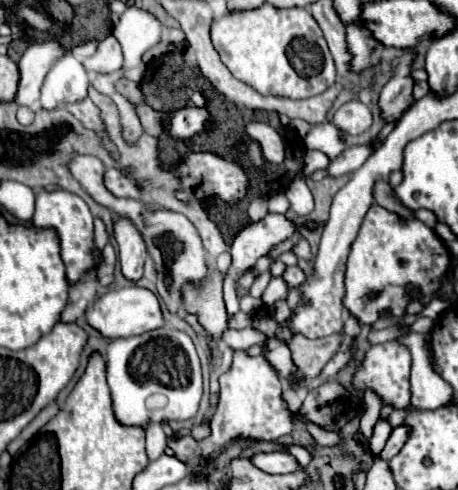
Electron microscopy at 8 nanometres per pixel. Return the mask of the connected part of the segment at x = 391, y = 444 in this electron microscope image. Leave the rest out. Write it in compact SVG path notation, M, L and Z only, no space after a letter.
M408 424L396 426L396 428L392 430L392 434L390 434L390 438L388 438L388 444L384 446L384 450L382 450L380 456L382 456L384 460L390 460L392 456L396 456L396 454L400 452L400 448L406 444L410 432L412 432L412 428L408 428Z

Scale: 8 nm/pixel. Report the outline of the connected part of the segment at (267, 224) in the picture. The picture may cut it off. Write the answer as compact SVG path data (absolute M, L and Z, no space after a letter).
M268 212L262 220L248 224L246 228L242 228L242 230L234 236L234 240L232 240L232 244L230 244L232 264L223 282L223 298L230 316L240 310L239 298L236 294L236 282L238 278L240 278L248 268L252 268L260 256L268 254L268 250L270 250L274 244L280 244L282 240L290 238L290 236L294 234L294 230L296 230L294 224L290 224L282 214L272 214L272 212Z

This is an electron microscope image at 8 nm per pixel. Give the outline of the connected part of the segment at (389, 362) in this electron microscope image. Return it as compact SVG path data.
M396 342L378 344L368 350L362 368L354 376L354 384L358 388L370 386L384 398L384 404L394 404L394 408L406 408L410 406L410 368L411 354L405 346L400 346Z

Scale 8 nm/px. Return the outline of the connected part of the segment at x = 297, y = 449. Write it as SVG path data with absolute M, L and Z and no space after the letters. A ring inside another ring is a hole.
M286 446L286 452L290 452L290 454L294 454L296 456L296 460L302 464L302 466L308 466L310 462L312 462L312 454L308 452L308 450L304 450L302 446Z

